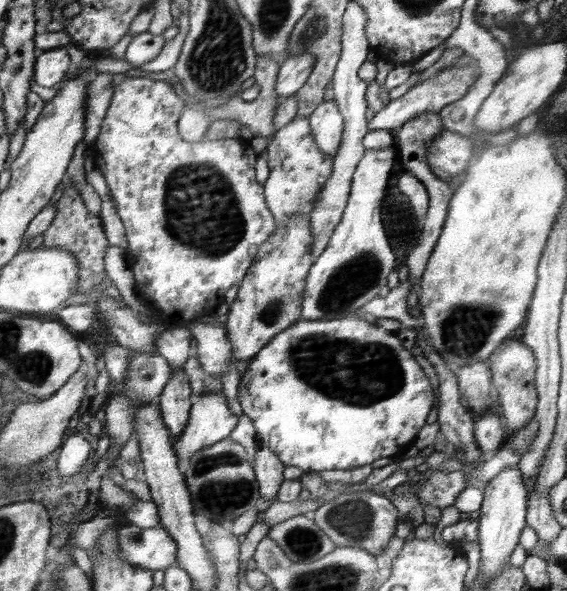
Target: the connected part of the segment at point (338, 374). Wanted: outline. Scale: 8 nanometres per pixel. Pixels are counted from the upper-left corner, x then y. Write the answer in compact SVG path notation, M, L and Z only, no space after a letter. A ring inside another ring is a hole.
M350 314L334 320L300 319L290 326L290 330L282 330L282 334L278 334L278 338L274 338L274 342L270 342L270 346L266 346L266 350L262 350L262 354L258 354L258 358L254 358L254 362L251 361L247 369L244 369L239 380L237 399L240 401L243 414L252 420L257 440L274 452L285 467L291 465L299 467L304 473L322 473L326 470L356 469L358 466L370 465L380 458L398 456L400 448L414 440L418 430L426 424L426 412L430 412L430 408L426 406L432 406L433 394L430 380L424 376L420 364L410 356L407 349L402 348L400 340L392 336L392 332L388 334L386 329L377 324L370 324L370 321ZM420 394L426 394L427 398L416 400Z

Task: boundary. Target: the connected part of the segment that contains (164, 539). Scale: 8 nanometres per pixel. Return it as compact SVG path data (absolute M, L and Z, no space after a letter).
M129 522L123 524L120 534L121 558L134 567L144 567L154 572L178 564L178 541L161 523L152 528L140 528Z

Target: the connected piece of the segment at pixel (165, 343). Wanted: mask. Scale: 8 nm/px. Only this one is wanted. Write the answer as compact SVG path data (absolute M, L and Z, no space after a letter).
M171 326L157 338L159 354L165 356L172 366L184 366L192 358L192 338L195 334L189 326Z

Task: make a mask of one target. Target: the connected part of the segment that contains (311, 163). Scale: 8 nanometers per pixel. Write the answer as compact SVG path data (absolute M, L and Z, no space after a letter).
M296 116L286 126L279 128L267 144L265 154L269 166L269 177L264 184L265 199L274 213L276 226L284 227L291 214L309 216L333 169L333 158L322 152L315 143L309 119Z

